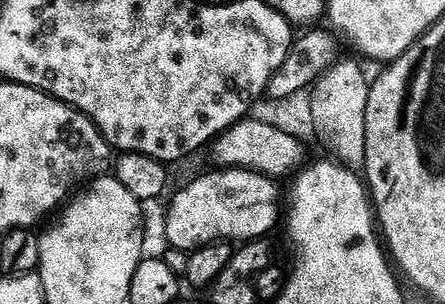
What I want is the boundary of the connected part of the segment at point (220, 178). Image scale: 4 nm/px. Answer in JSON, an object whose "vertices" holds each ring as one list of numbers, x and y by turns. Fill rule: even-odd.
{"vertices":[[245,167,213,169,174,195,166,211,166,243,192,252,219,241,258,241,278,223,278,187,269,175]]}

